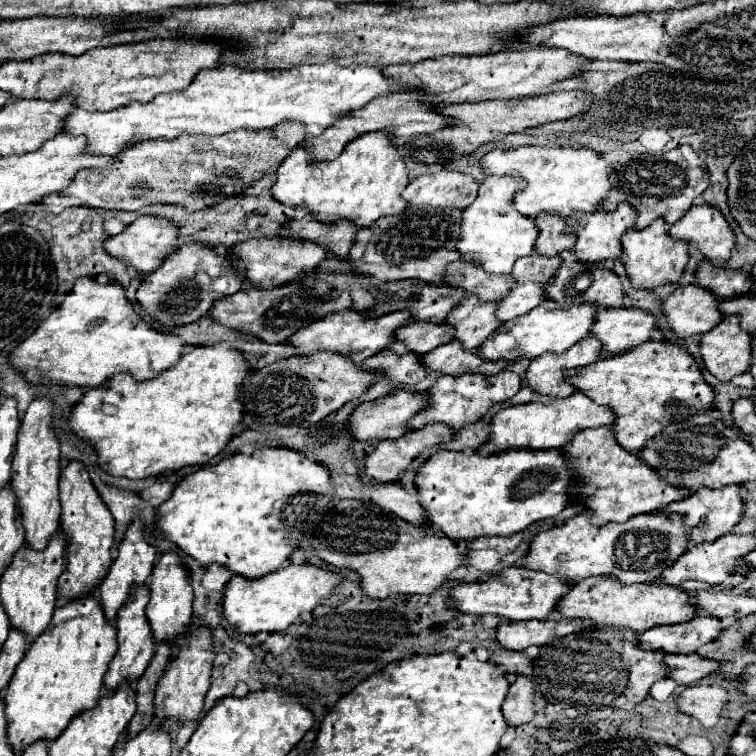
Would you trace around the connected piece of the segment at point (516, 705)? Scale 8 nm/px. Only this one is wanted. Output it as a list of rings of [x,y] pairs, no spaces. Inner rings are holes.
[[[517,676],[517,680],[511,684],[509,694],[505,696],[505,702],[501,706],[505,720],[511,728],[517,728],[519,724],[527,724],[533,716],[533,682],[525,676]]]

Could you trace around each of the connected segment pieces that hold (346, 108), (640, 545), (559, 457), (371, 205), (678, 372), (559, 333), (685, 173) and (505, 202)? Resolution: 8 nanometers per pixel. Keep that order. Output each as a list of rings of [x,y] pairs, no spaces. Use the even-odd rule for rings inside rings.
[[[327,60],[325,64],[301,64],[289,70],[241,70],[235,66],[211,68],[211,70],[201,70],[193,78],[189,88],[173,94],[159,94],[157,98],[153,98],[153,102],[131,102],[131,106],[123,106],[109,112],[85,112],[77,108],[73,110],[73,114],[69,114],[69,118],[65,118],[63,132],[73,136],[85,136],[87,138],[85,152],[93,156],[115,156],[117,152],[147,140],[159,140],[159,138],[175,140],[175,138],[193,136],[193,134],[221,136],[239,128],[273,130],[277,128],[277,124],[283,124],[283,122],[301,122],[307,134],[317,136],[331,126],[331,118],[341,118],[353,110],[359,110],[375,96],[407,90],[397,84],[391,84],[391,80],[385,78],[379,70],[381,70],[379,66],[363,66],[363,64],[339,66],[333,60]]]
[[[587,512],[573,516],[567,524],[539,532],[523,560],[525,568],[557,574],[565,582],[579,582],[589,576],[615,576],[621,584],[651,582],[689,548],[689,532],[675,514],[639,514],[623,524],[601,528],[589,522]]]
[[[437,450],[425,460],[423,466],[415,470],[413,484],[419,492],[419,504],[425,510],[425,520],[455,542],[471,542],[479,536],[511,536],[537,520],[557,516],[573,496],[571,470],[567,468],[567,460],[559,450],[507,450],[489,456],[467,456],[463,452]]]
[[[381,132],[365,134],[353,142],[341,152],[339,158],[331,162],[317,162],[317,164],[307,164],[305,162],[305,150],[295,148],[277,168],[275,172],[277,180],[271,188],[271,194],[277,202],[287,204],[287,206],[305,206],[311,210],[311,216],[323,224],[333,224],[337,220],[349,220],[357,228],[369,228],[375,220],[383,216],[395,216],[401,214],[407,208],[407,202],[401,198],[401,192],[405,190],[407,182],[407,166],[405,162],[397,156],[397,148],[391,146],[391,138]]]
[[[645,342],[625,354],[569,370],[565,372],[565,378],[575,390],[613,410],[613,434],[617,444],[629,452],[641,450],[643,444],[659,434],[667,424],[711,410],[715,396],[687,350],[669,342]]]
[[[541,302],[537,308],[533,308],[525,316],[519,316],[519,318],[505,322],[501,326],[501,330],[497,330],[497,334],[493,334],[493,338],[489,338],[489,342],[485,342],[485,346],[477,348],[477,354],[481,354],[483,358],[489,358],[493,362],[495,360],[513,362],[517,358],[531,360],[531,358],[541,356],[543,352],[565,352],[575,342],[579,342],[579,338],[589,336],[595,312],[597,312],[597,308],[591,304],[589,306],[577,304],[577,306],[569,306],[569,308],[543,310],[543,302]]]
[[[679,146],[663,154],[641,154],[611,172],[613,190],[607,196],[607,210],[619,202],[629,202],[637,210],[633,228],[645,228],[649,222],[663,218],[669,226],[675,224],[693,202],[699,200],[703,190],[709,186],[707,174],[695,164],[697,158],[691,146]]]
[[[489,176],[483,180],[477,200],[463,210],[461,218],[457,252],[465,262],[481,266],[489,274],[509,274],[517,258],[533,254],[533,244],[537,240],[533,218],[517,214],[511,204],[513,194],[521,190],[521,186],[525,186],[525,182],[511,176]]]

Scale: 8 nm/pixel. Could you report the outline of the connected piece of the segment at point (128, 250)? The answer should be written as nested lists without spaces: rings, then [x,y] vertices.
[[[141,216],[133,224],[129,224],[121,234],[109,236],[105,240],[105,250],[107,254],[119,258],[127,266],[139,270],[141,274],[151,274],[175,250],[177,232],[179,228],[171,220],[159,220],[155,216]]]

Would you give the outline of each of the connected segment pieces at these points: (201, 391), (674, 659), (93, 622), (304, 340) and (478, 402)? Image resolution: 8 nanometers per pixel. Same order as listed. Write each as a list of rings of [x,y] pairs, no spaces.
[[[229,342],[191,346],[183,352],[181,362],[173,366],[173,370],[165,370],[165,374],[159,374],[157,378],[135,382],[129,374],[117,374],[111,378],[109,386],[87,390],[73,406],[69,426],[99,454],[99,466],[117,478],[141,480],[169,470],[181,470],[185,466],[201,466],[227,446],[233,436],[233,428],[241,422],[243,404],[239,402],[239,390],[243,378],[249,374],[251,370],[247,360]]]
[[[667,654],[665,666],[669,666],[669,678],[681,686],[699,682],[701,678],[719,670],[719,664],[697,654]]]
[[[93,596],[71,600],[55,610],[49,628],[29,646],[5,692],[9,744],[15,754],[37,740],[51,742],[59,738],[81,710],[97,704],[103,674],[117,652],[115,636],[115,626],[105,620],[103,608]]]
[[[343,310],[343,312],[337,312],[337,314],[327,314],[325,318],[313,322],[309,326],[303,326],[301,330],[297,330],[297,334],[293,334],[293,338],[289,338],[287,344],[291,344],[295,348],[295,356],[309,356],[309,354],[325,350],[325,352],[345,354],[355,364],[359,364],[365,358],[383,350],[387,344],[391,344],[393,342],[393,330],[397,326],[403,326],[405,322],[409,322],[409,312],[405,312],[405,310],[385,314],[381,318],[367,318],[359,312]]]
[[[501,370],[501,374],[483,376],[483,374],[463,374],[459,378],[441,376],[429,390],[427,390],[427,406],[413,418],[409,418],[409,428],[421,428],[429,422],[441,422],[453,428],[455,432],[475,424],[485,416],[485,412],[499,402],[509,400],[521,388],[521,376],[511,370]]]

